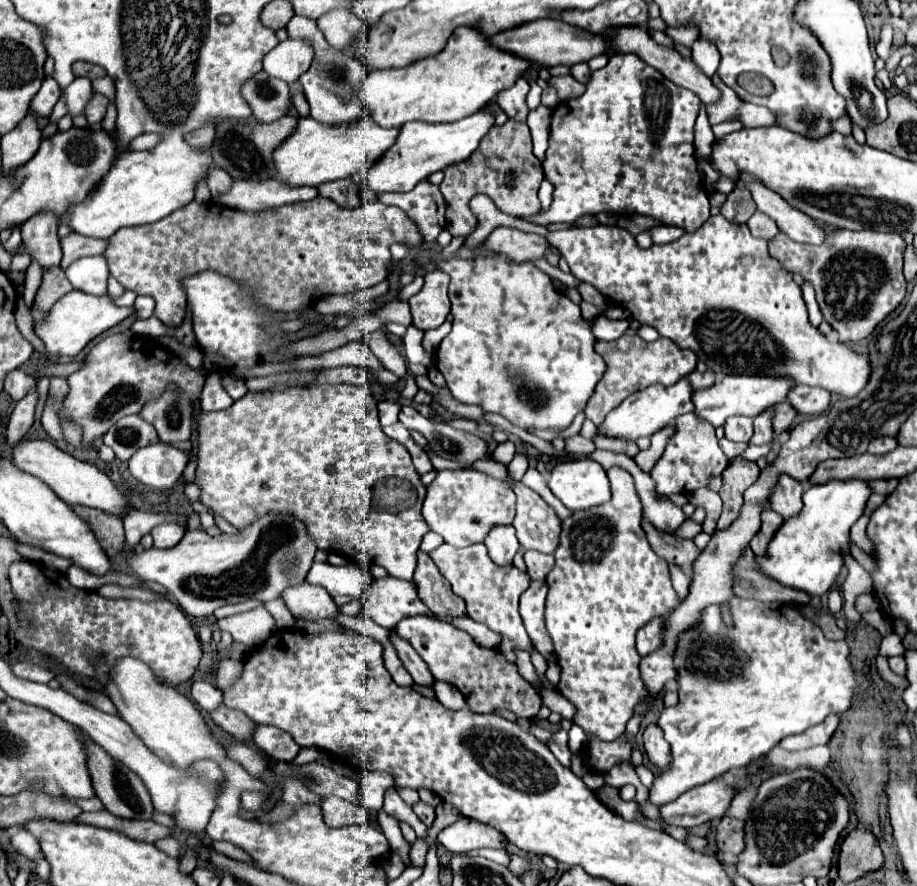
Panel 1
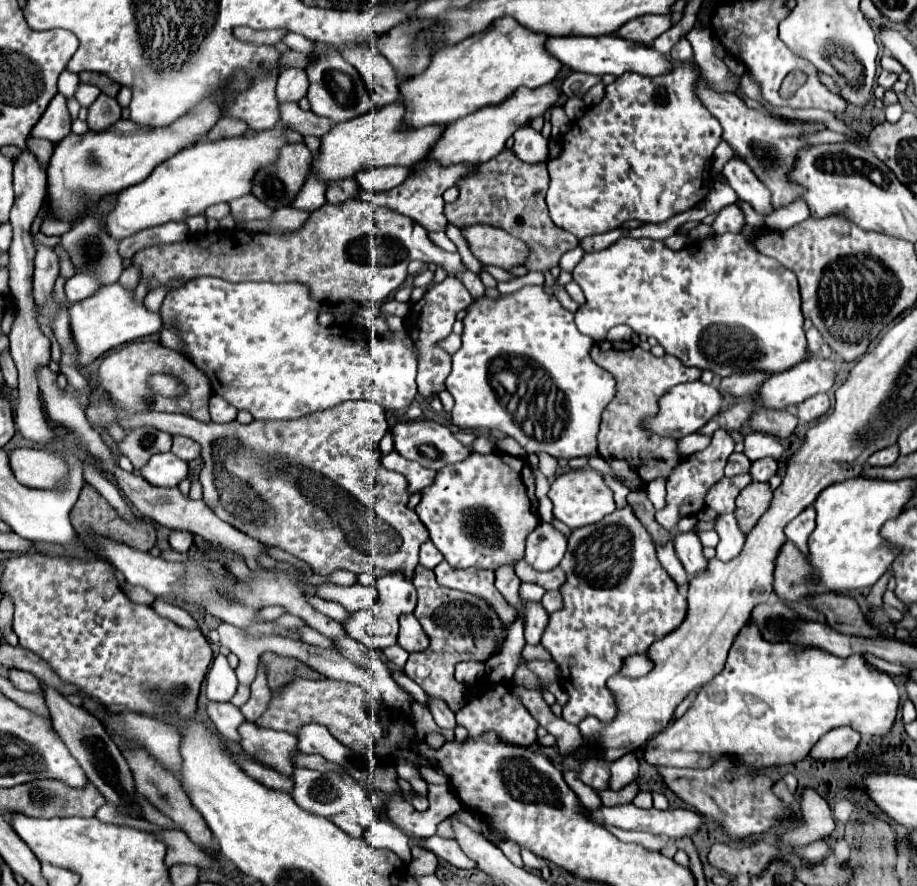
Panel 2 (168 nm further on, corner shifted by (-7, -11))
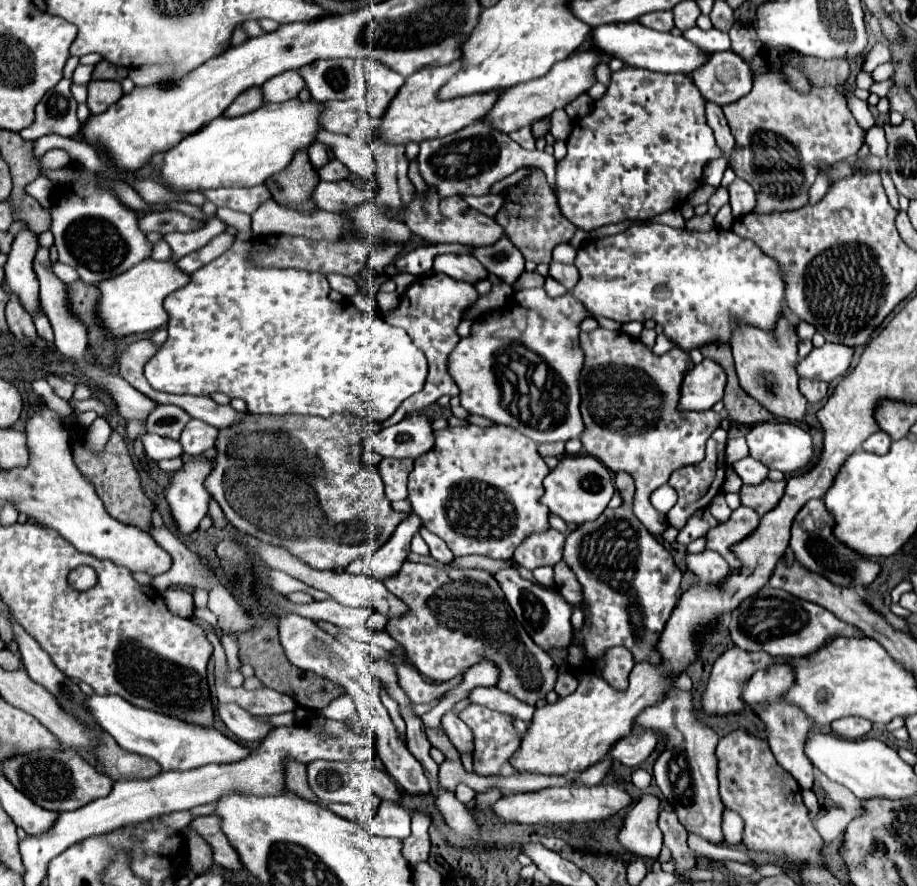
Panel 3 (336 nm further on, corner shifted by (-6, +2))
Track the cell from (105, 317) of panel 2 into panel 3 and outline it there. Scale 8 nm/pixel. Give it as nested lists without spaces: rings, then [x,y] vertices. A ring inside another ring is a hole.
[[[147,258],[119,278],[111,278],[109,282],[97,284],[97,288],[101,290],[101,302],[97,306],[101,324],[109,328],[111,336],[129,336],[159,330],[169,322],[169,314],[163,308],[163,300],[169,296],[169,292],[183,288],[187,282],[189,274],[179,270],[175,262],[159,262]]]

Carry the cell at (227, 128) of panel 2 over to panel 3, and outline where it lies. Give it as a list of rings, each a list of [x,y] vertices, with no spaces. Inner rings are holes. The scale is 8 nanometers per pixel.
[[[249,88],[245,90],[243,94],[239,94],[235,98],[235,102],[225,110],[223,116],[243,116],[243,114],[249,114],[253,110],[257,110],[259,106],[263,106],[263,94],[261,94],[261,88]]]

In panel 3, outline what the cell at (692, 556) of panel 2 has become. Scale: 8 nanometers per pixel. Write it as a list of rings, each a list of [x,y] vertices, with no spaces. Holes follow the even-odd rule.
[[[705,550],[701,554],[687,554],[689,570],[699,578],[701,584],[721,584],[733,568],[713,550]]]

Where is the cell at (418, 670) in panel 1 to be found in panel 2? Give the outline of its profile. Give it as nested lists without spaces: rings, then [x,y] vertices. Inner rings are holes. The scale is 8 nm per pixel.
[[[428,697],[428,709],[430,709],[434,721],[438,723],[438,727],[442,727],[442,729],[454,729],[454,725],[456,725],[454,711],[450,711],[450,707],[442,699]]]

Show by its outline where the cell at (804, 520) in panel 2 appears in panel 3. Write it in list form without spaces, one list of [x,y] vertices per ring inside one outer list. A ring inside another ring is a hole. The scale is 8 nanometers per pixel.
[[[813,500],[807,502],[791,528],[791,544],[789,548],[795,554],[795,560],[805,566],[809,572],[819,574],[823,578],[827,578],[829,582],[837,584],[837,586],[845,586],[845,588],[865,588],[869,586],[881,572],[881,566],[877,562],[873,562],[871,558],[867,558],[865,554],[857,554],[855,550],[851,550],[849,546],[845,546],[835,534],[833,534],[833,516],[831,512],[825,508],[823,500]]]

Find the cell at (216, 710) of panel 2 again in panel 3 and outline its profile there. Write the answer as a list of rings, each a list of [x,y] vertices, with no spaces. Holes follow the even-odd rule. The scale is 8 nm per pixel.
[[[219,704],[217,710],[225,726],[241,740],[261,742],[271,732],[269,724],[265,724],[259,716],[253,716],[247,710],[239,708],[237,704]]]

